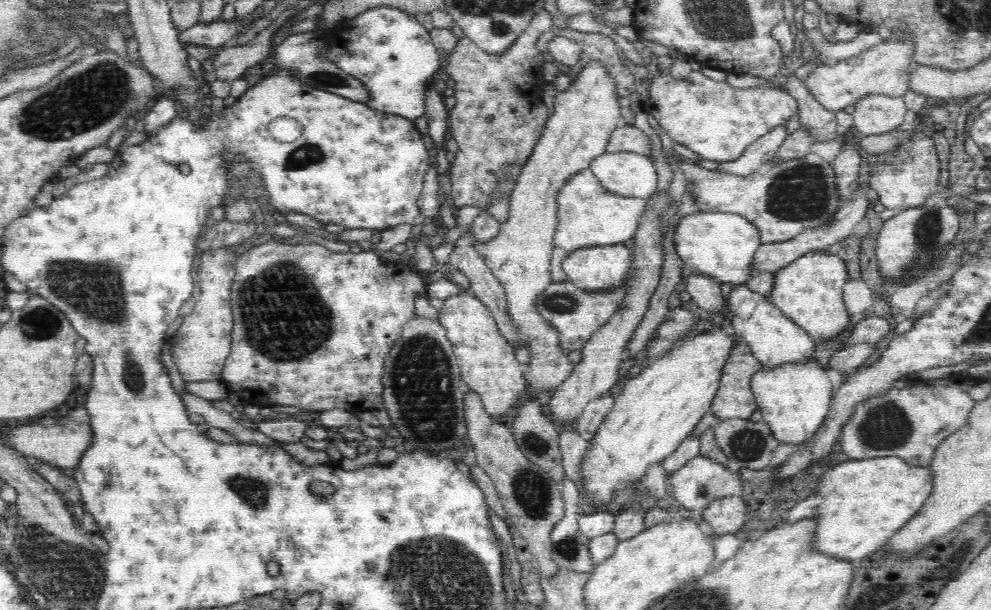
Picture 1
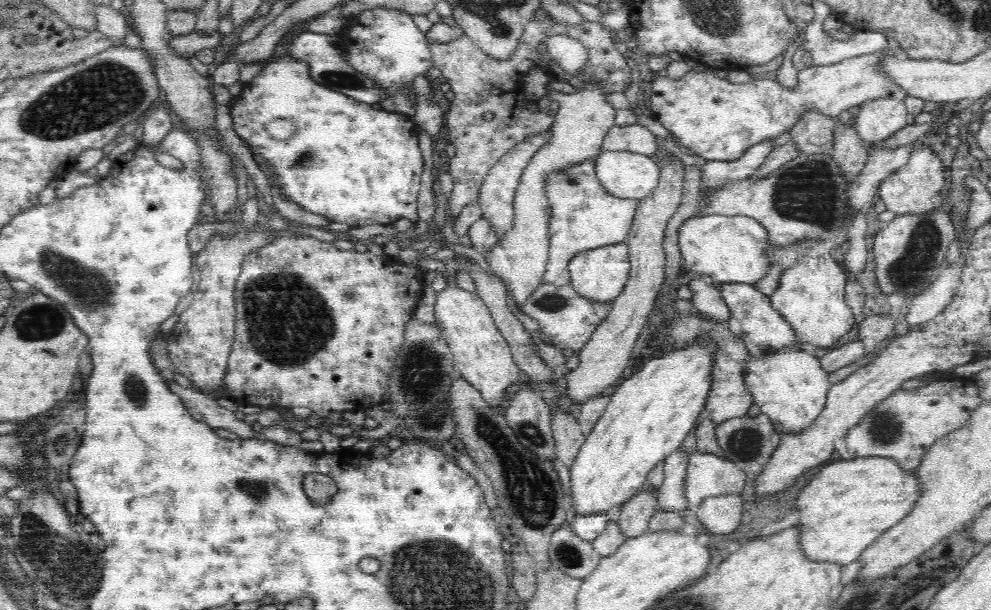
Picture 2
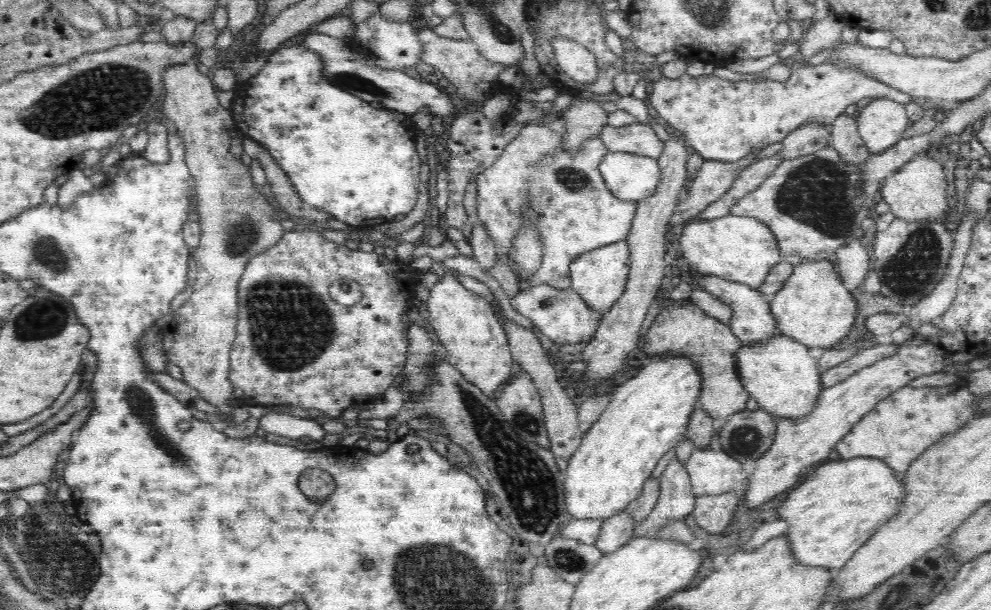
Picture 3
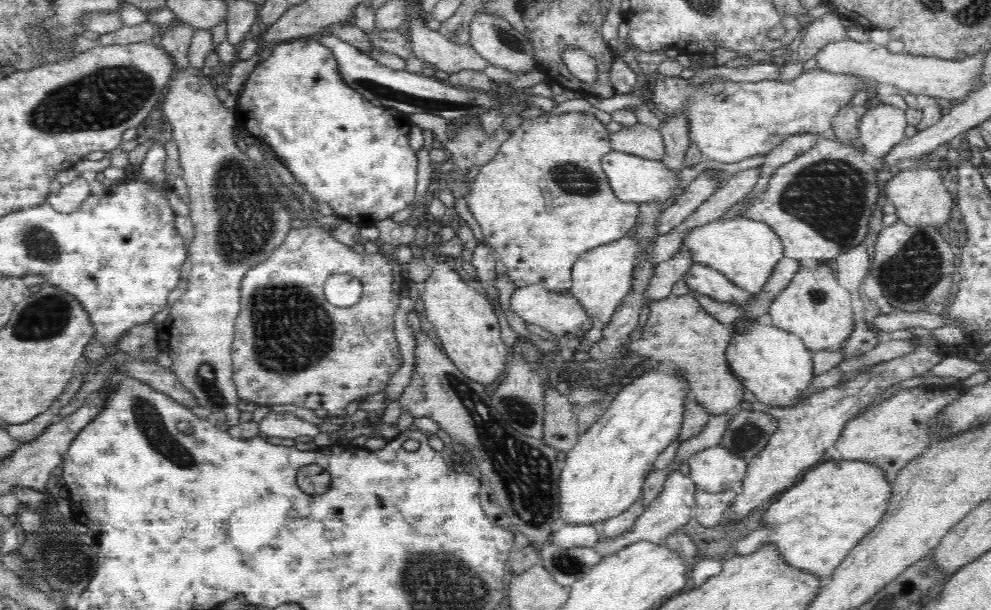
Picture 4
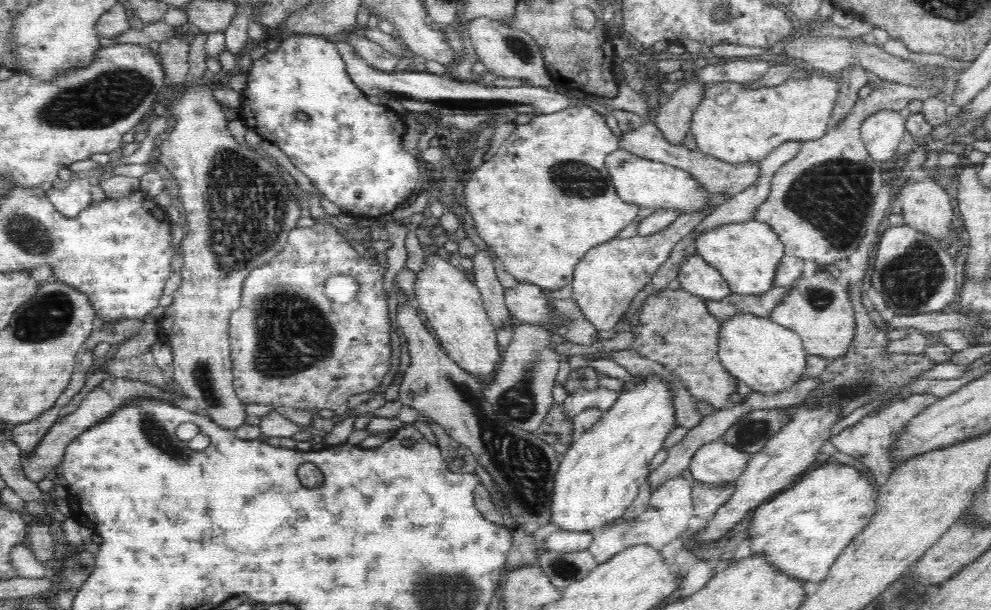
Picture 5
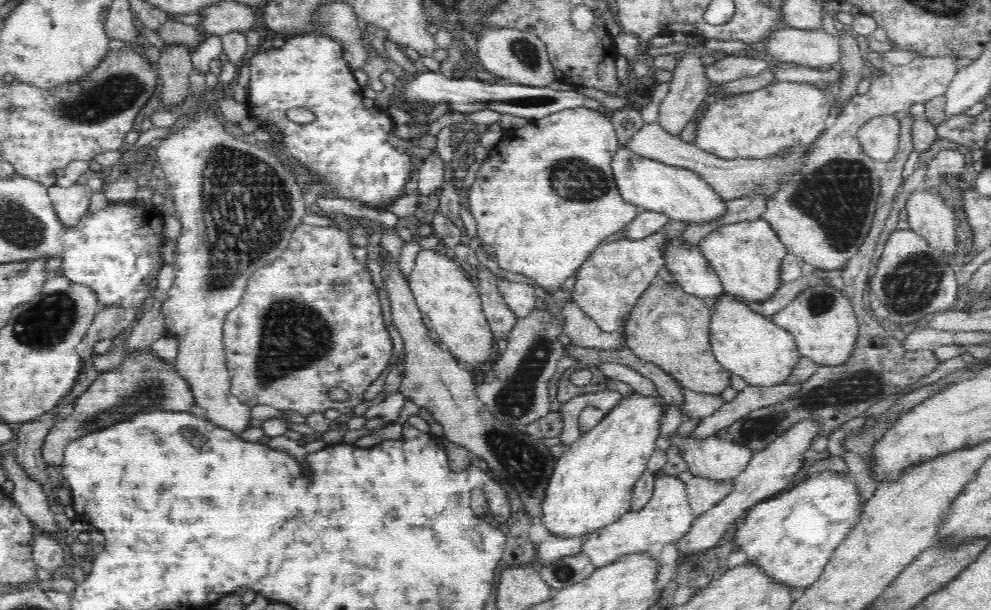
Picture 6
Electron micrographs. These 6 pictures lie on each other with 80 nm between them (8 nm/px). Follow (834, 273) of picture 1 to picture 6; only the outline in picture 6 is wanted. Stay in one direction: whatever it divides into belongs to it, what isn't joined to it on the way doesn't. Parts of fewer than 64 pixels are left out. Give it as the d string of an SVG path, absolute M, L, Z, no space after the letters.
M824 280L799 292L788 306L772 314L770 319L793 336L800 356L808 357L813 364L829 367L849 360L859 338L859 324L846 293L822 283Z

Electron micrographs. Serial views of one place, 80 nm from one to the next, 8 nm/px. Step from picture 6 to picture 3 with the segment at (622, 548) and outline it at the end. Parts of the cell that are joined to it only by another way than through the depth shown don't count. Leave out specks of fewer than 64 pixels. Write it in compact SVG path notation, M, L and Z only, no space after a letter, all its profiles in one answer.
M673 458L659 479L660 492L652 512L634 527L634 537L654 537L664 525L682 521L693 512L696 496L691 493L691 482L684 464Z

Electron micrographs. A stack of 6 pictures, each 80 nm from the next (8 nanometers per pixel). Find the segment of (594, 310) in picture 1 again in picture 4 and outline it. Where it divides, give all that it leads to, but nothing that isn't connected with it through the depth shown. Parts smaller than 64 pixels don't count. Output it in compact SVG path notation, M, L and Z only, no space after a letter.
M544 285L517 287L510 297L509 305L513 312L523 318L524 322L541 326L550 334L554 334L557 338L556 340L566 336L566 338L570 338L575 343L578 334L588 332L594 325L588 313L581 308L580 304L577 304L574 295L553 291Z

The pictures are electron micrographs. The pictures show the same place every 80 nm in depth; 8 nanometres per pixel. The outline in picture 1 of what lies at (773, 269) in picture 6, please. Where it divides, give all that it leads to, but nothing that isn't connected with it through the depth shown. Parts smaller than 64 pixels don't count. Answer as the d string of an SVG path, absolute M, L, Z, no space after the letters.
M698 211L678 219L673 228L674 247L690 271L717 278L721 283L744 284L756 275L755 255L760 243L759 230L741 214Z

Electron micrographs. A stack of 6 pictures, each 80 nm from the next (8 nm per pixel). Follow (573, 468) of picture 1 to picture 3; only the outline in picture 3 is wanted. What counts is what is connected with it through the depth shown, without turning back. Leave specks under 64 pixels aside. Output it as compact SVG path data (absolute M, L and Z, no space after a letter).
M504 314L501 317L498 315L497 318L501 322L501 327L507 336L513 362L517 362L521 368L528 371L541 395L545 425L550 437L551 446L549 448L555 456L562 456L568 461L569 458L572 458L572 454L576 452L576 448L580 446L583 438L583 432L579 429L577 407L566 393L565 388L562 388L558 383L556 370L550 364L550 357L547 357L546 351L542 348L537 335L531 329L526 329L508 319Z

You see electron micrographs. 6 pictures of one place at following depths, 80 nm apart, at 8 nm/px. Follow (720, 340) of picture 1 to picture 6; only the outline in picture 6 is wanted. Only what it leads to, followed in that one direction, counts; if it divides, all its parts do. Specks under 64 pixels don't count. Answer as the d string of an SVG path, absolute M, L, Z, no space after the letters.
M637 393L632 394L631 396L624 396L624 398L622 398L610 412L604 415L604 418L602 418L594 428L581 434L580 437L563 452L562 456L557 459L556 464L553 467L553 472L549 476L548 486L545 487L544 502L541 503L542 522L544 522L544 526L548 528L552 536L566 538L585 537L588 533L603 529L604 525L612 524L617 518L620 518L623 514L626 514L626 512L629 511L634 484L640 480L642 472L647 470L648 460L650 460L652 452L657 449L656 438L660 437L660 420L662 420L662 416L664 416L664 409L661 407L662 403L658 401L658 398L653 398L653 396L643 396L642 394Z

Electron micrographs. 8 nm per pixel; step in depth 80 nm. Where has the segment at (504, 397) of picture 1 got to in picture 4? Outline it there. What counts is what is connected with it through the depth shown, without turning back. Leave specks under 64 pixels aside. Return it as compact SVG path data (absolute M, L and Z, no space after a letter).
M442 259L437 260L430 278L420 287L427 319L432 322L445 354L468 378L490 389L499 380L505 359L508 358L508 346L501 339L492 305Z

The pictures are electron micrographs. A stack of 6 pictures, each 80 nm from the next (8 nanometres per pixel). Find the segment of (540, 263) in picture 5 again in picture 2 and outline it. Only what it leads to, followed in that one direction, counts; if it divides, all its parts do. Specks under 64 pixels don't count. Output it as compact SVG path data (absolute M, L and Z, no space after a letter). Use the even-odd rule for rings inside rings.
M542 130L536 132L532 136L526 136L520 144L517 144L512 151L509 151L500 161L496 162L490 173L485 177L480 195L478 195L478 204L483 212L482 217L490 221L490 225L494 227L494 231L498 233L499 238L513 225L513 200L520 186L520 178L522 172L526 169L526 165L540 150L548 145L552 138L555 137L553 130ZM592 156L588 160L566 165L566 168L548 174L545 180L545 212L548 213L548 240L549 260L545 267L541 280L561 287L571 282L571 276L567 267L568 262L576 257L576 254L601 248L607 245L625 243L632 228L635 214L639 205L636 199L621 199L609 194L600 185L596 175L596 160L599 156Z

